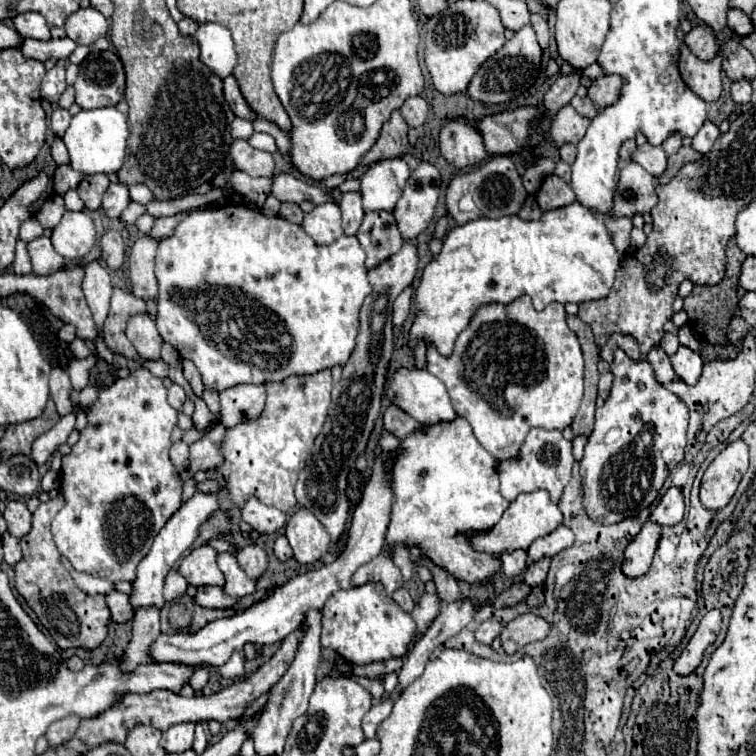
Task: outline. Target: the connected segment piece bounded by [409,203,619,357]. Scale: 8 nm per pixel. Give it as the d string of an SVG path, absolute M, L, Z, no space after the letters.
M581 203L545 211L537 221L521 221L517 215L505 215L499 219L473 219L465 225L453 227L443 239L441 253L423 269L419 287L415 289L415 319L409 329L409 349L415 353L417 343L423 341L425 345L435 345L443 357L449 357L457 337L461 335L461 329L469 325L473 313L481 305L507 305L521 295L529 295L535 309L545 309L545 305L551 301L585 303L605 299L613 287L617 269L619 255L609 239L605 223Z

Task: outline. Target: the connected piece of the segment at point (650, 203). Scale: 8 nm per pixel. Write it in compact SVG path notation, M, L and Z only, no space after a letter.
M629 163L619 173L619 185L615 189L613 217L633 217L635 213L649 213L657 205L655 177L641 165Z

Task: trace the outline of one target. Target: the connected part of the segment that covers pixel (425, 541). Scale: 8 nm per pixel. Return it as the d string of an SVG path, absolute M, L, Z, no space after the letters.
M461 417L453 423L427 425L407 435L401 447L405 453L397 459L393 471L395 503L385 551L391 553L403 579L413 579L417 563L411 559L411 547L417 547L423 557L451 573L457 581L469 585L491 583L491 577L501 573L501 559L473 549L469 533L493 529L509 507L499 493L497 461L481 447L471 425Z

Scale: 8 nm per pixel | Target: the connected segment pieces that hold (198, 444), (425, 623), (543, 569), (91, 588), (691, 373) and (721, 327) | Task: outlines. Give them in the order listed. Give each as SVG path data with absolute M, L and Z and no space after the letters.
M217 423L215 429L211 429L209 435L205 435L203 439L195 441L189 447L189 451L191 451L191 469L189 469L189 473L179 473L179 477L183 481L187 477L193 477L195 471L199 471L199 469L203 469L203 471L215 469L225 461L225 457L221 453L221 441L223 441L225 433L227 433L227 427Z
M425 593L421 597L421 601L415 605L415 609L411 611L415 623L417 623L417 633L423 635L425 629L431 625L431 621L437 617L437 613L441 611L441 605L439 605L439 595L429 595Z
M541 559L541 561L537 561L537 563L531 563L529 569L525 571L525 577L523 577L525 583L531 585L531 587L539 587L539 585L543 585L545 579L547 579L549 561L551 561L551 559Z
M62 556L61 561L70 575L73 575L77 587L83 589L87 595L99 595L99 593L107 595L107 593L111 593L111 591L115 589L115 585L113 585L111 581L105 581L105 579L101 579L101 577L93 577L93 575L87 575L87 573L77 573L77 571L73 571L73 567L67 558Z
M681 347L673 357L671 357L671 365L677 373L677 377L681 381L685 381L687 385L695 385L701 377L701 369L703 369L703 359L699 357L699 353Z
M731 239L727 243L727 271L721 283L713 285L713 287L695 287L693 293L689 297L685 297L685 311L689 315L689 327L691 331L697 329L695 333L699 333L707 343L713 345L725 345L727 337L725 337L725 329L729 327L729 321L737 309L737 283L739 283L739 275L741 275L741 265L745 261L745 253L735 245L735 239Z

